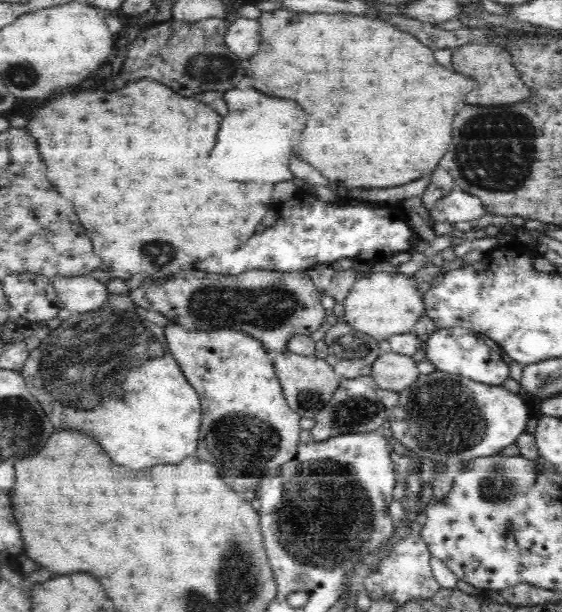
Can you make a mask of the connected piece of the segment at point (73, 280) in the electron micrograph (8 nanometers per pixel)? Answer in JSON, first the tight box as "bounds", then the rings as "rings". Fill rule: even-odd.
{"bounds":[52,275,108,313],"rings":[[[90,275],[73,277],[52,277],[52,286],[63,308],[83,313],[100,309],[108,300],[107,286]]]}

